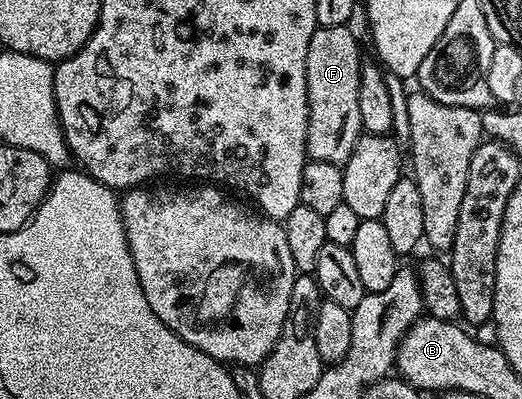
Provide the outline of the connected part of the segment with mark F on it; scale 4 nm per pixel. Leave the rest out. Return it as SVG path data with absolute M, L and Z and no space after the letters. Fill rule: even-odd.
M348 25L318 27L306 53L306 91L308 92L308 156L343 166L362 135L358 115L360 45Z

